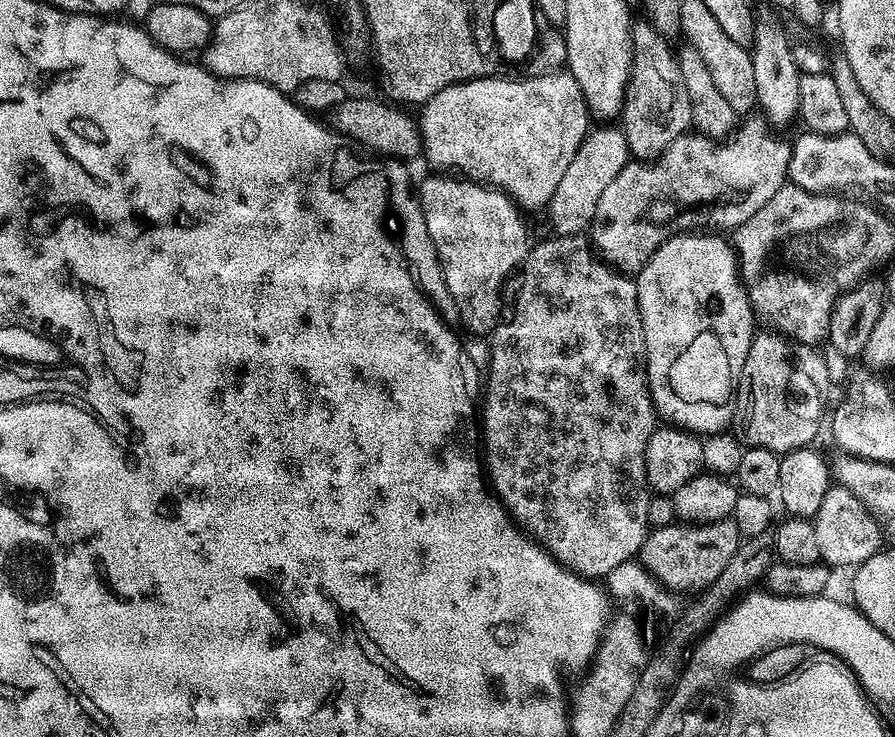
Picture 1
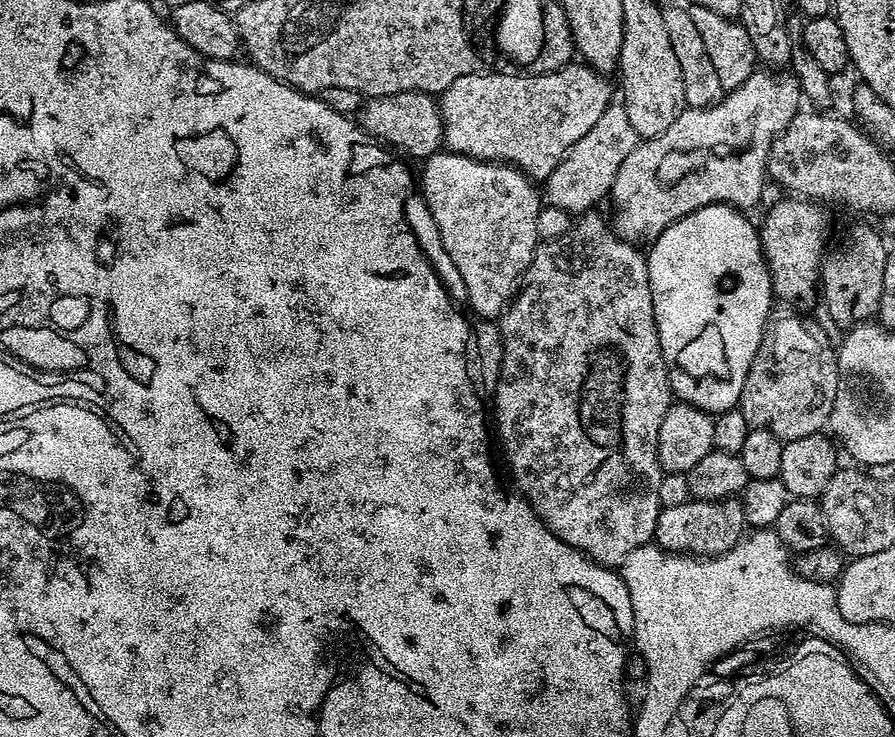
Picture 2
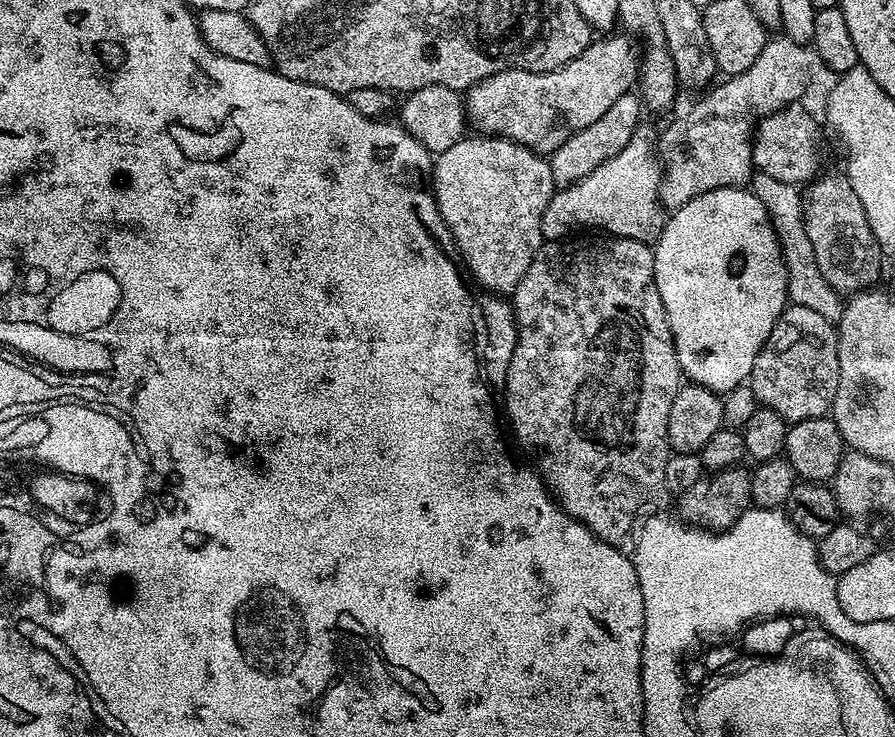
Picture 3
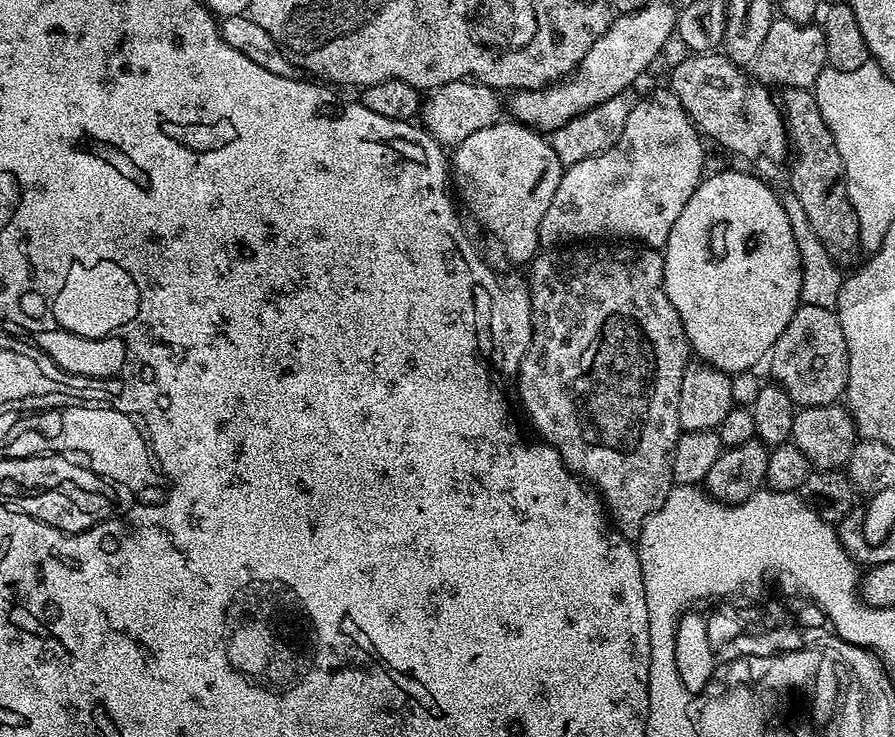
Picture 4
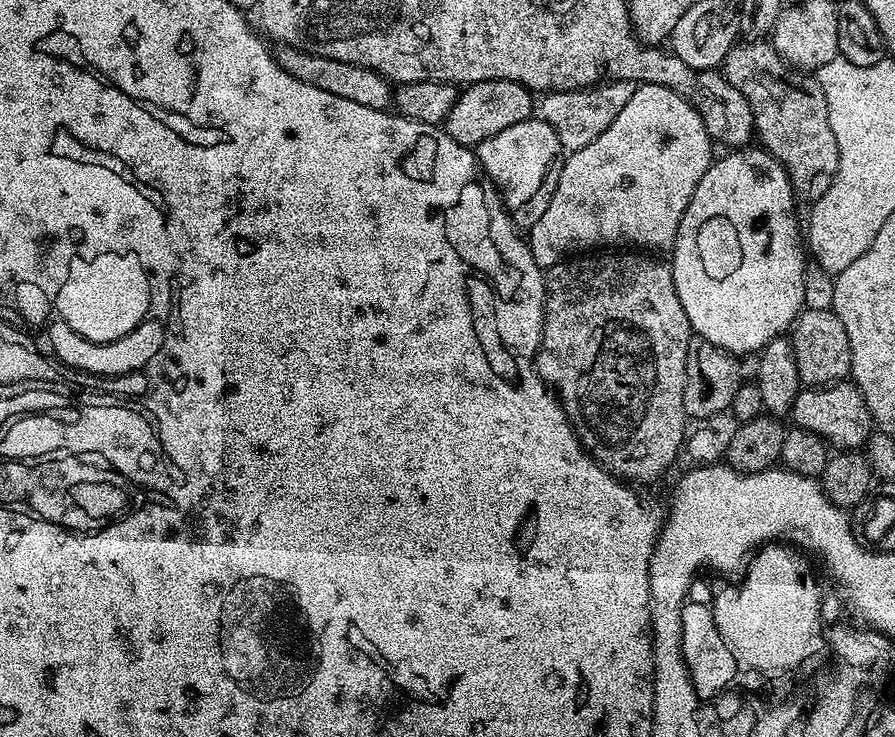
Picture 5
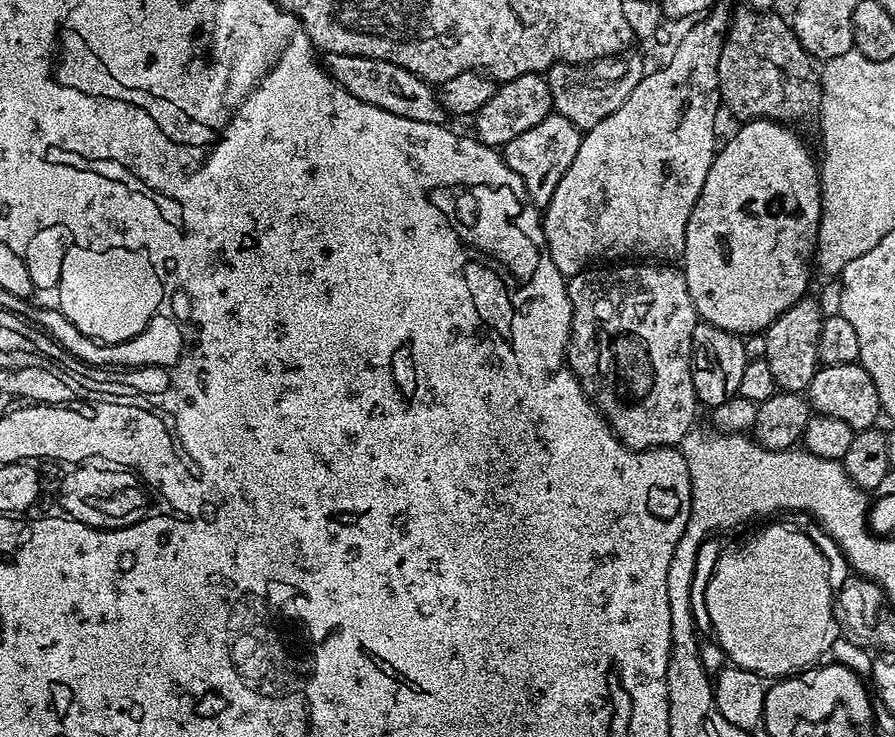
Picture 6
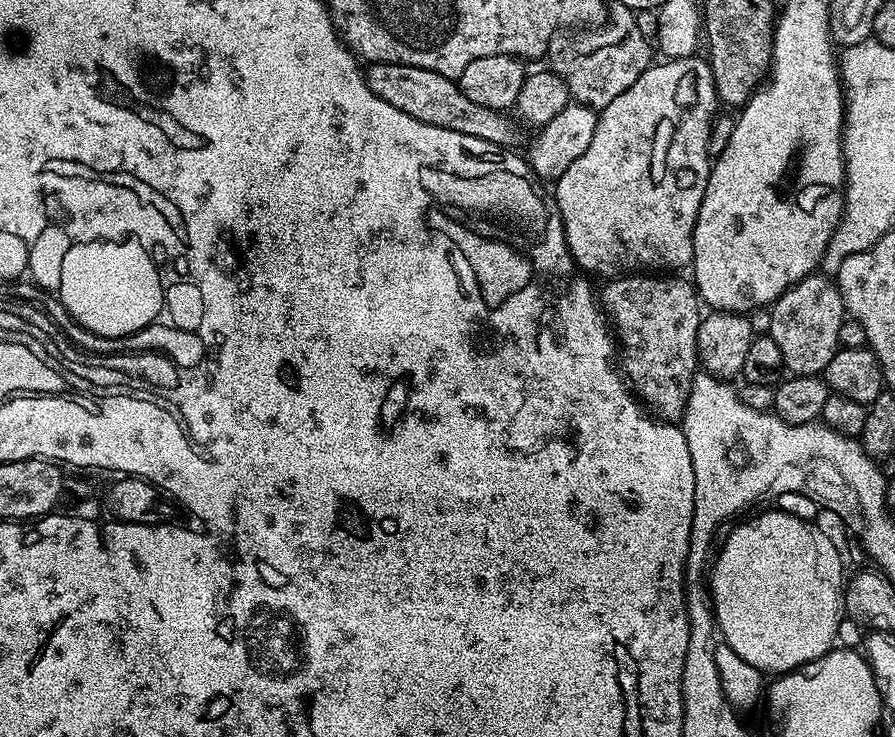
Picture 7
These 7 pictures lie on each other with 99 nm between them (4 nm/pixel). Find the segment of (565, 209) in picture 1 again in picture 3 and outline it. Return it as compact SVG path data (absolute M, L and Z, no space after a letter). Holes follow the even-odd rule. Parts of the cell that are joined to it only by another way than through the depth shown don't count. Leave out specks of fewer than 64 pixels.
M635 95L623 96L618 98L618 102L614 102L614 106L610 106L610 110L606 110L606 114L602 114L602 118L598 118L598 122L590 122L586 130L578 130L578 134L568 138L548 160L553 185L559 189L568 188L587 174L593 173L600 164L621 153L637 130L636 119L639 118L640 112L642 113L642 105Z

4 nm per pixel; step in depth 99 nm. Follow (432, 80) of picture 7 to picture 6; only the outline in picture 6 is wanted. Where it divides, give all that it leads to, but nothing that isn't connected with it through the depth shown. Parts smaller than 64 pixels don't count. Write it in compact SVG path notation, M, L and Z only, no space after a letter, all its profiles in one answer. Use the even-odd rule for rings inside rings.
M330 52L323 57L322 64L334 83L354 94L358 102L366 102L366 106L378 106L378 110L390 110L390 114L398 114L414 122L445 123L446 113L440 104L437 89L428 81L418 78L418 74L410 74L410 70L394 62L386 62L382 58L362 58L358 54Z

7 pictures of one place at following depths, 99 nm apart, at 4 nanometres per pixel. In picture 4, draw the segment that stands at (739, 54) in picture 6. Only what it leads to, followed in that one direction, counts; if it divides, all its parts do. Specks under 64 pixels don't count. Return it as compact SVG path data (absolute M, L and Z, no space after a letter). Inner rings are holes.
M787 88L781 93L780 105L789 128L789 139L795 145L794 156L796 152L790 190L802 202L814 234L833 260L852 260L860 248L860 227L852 204L848 201L848 189L844 187L842 154L838 154L815 95L805 88Z

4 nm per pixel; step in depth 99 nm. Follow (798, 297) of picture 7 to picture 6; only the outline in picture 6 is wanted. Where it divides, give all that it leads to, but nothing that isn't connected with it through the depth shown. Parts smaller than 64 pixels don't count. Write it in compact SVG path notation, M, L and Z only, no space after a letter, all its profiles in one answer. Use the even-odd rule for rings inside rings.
M803 298L796 304L787 308L775 322L763 333L766 340L766 354L763 358L770 366L770 374L777 389L782 392L803 393L810 386L814 374L820 364L820 326L822 323L822 311L810 298Z

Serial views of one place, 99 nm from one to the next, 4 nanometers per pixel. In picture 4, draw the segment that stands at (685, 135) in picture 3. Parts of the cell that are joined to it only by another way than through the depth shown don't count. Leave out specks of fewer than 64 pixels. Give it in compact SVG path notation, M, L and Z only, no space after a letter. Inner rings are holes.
M783 18L773 19L769 32L766 34L766 42L758 50L754 61L756 76L761 85L773 86L780 84L787 88L811 89L820 73L828 64L826 54L826 38L823 27L815 23L799 24L793 20Z

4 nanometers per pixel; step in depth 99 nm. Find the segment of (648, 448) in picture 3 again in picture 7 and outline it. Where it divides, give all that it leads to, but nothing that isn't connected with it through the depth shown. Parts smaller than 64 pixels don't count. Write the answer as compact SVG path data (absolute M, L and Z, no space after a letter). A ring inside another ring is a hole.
M625 274L623 276L617 276L615 278L609 279L608 284L604 288L604 293L601 291L598 296L599 303L602 305L602 311L610 321L611 327L614 329L615 339L618 341L618 356L622 361L624 359L624 368L622 364L622 372L626 377L633 393L659 419L666 420L669 422L676 422L681 419L684 415L684 407L688 401L688 395L692 389L692 381L696 379L698 375L698 353L696 350L696 343L698 342L698 326L700 325L702 319L702 301L694 287L693 281L691 279L685 278L683 280L683 275L680 274Z

